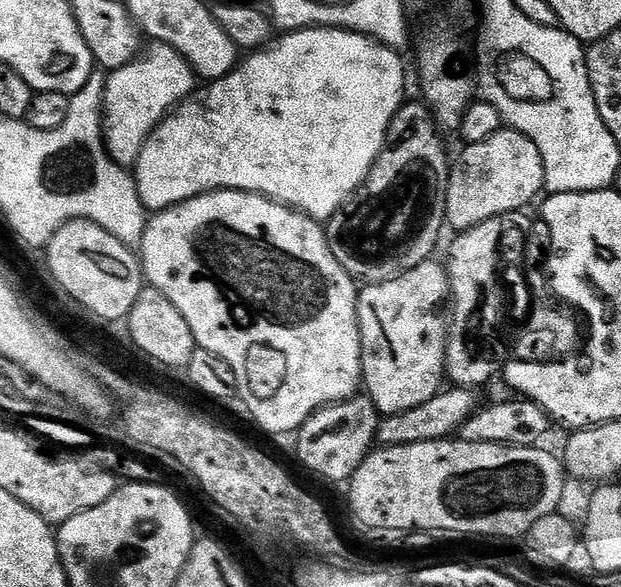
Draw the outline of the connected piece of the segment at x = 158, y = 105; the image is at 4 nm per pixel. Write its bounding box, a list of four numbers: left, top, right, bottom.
[103,42,197,158]

